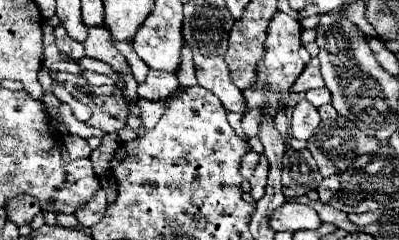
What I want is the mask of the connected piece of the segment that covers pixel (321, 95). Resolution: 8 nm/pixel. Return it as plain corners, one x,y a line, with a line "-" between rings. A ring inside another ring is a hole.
321,87
321,89
311,89
305,93
305,99
315,105
315,107
321,107
325,103
331,103
331,93
327,87

